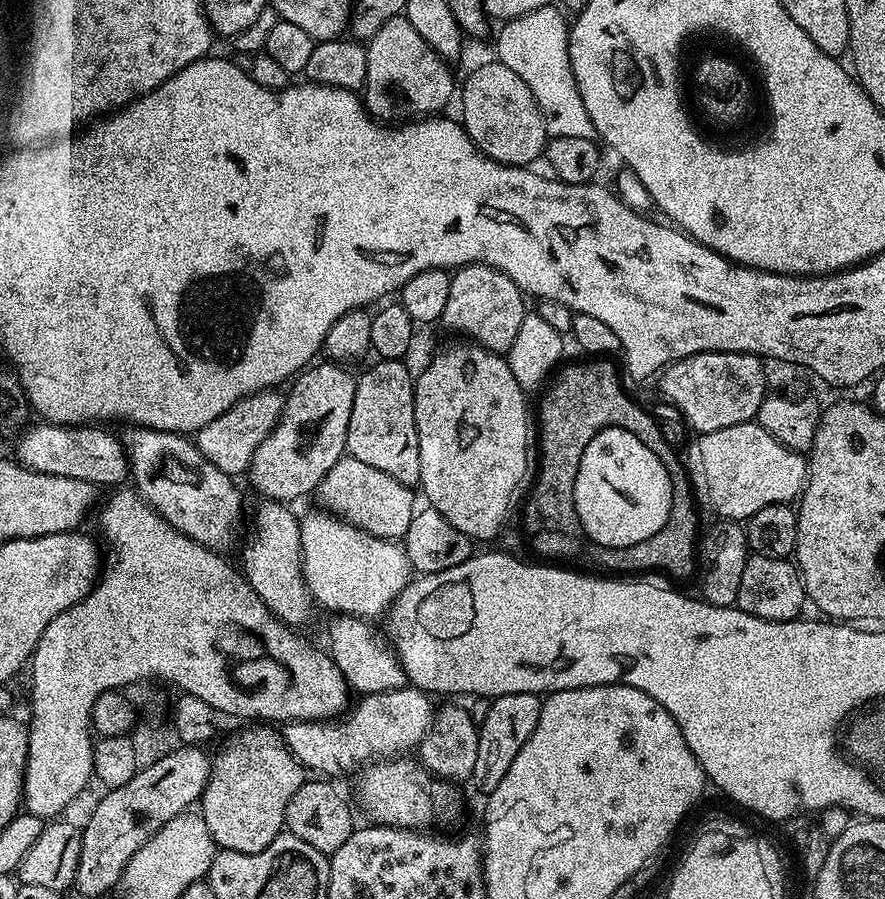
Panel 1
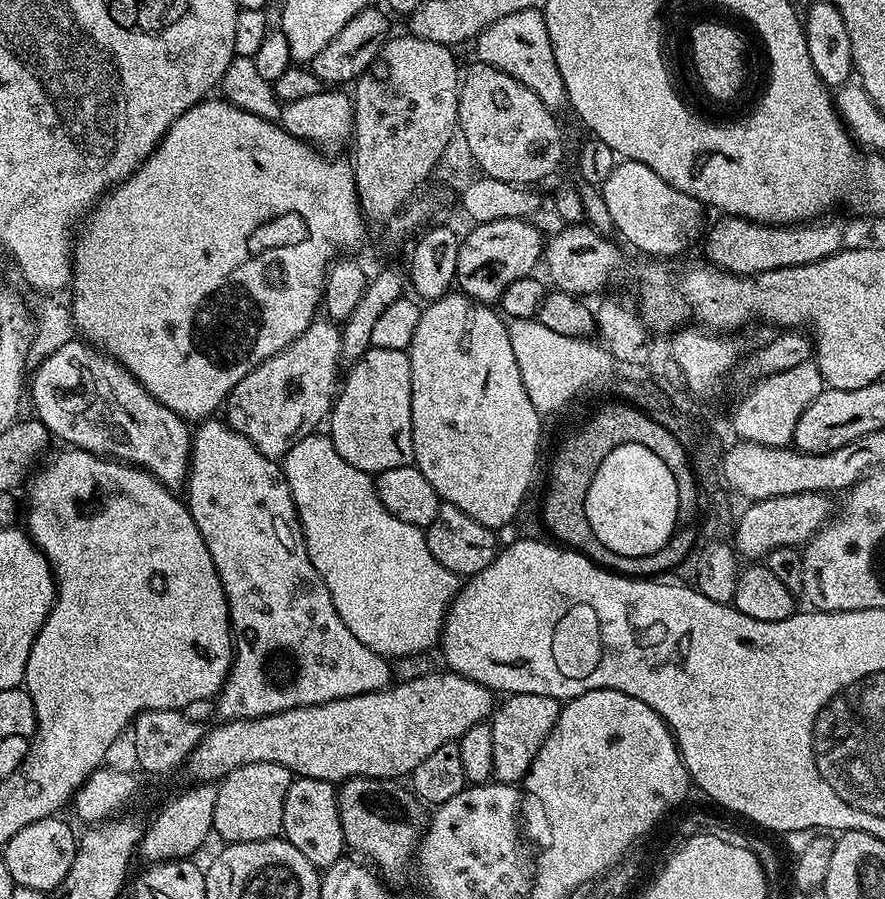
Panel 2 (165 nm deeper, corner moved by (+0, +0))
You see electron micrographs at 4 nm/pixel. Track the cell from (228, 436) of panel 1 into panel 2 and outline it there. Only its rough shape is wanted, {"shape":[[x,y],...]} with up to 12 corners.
{"shape":[[313,320],[234,386],[226,423],[283,458],[329,419],[341,329]]}

